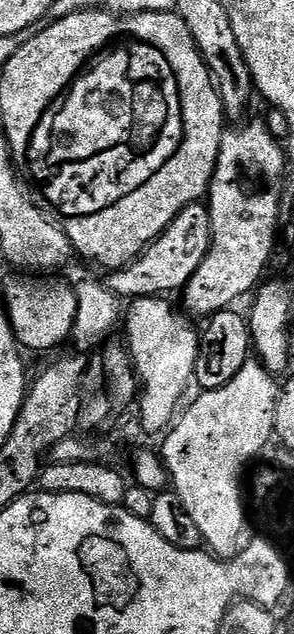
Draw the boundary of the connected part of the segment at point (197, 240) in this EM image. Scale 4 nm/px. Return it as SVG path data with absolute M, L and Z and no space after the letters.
M201 202L188 204L167 226L162 236L153 241L128 268L114 271L110 275L113 277L107 280L108 288L122 298L164 297L169 294L165 292L180 293L207 258L211 245L213 230L208 207Z

